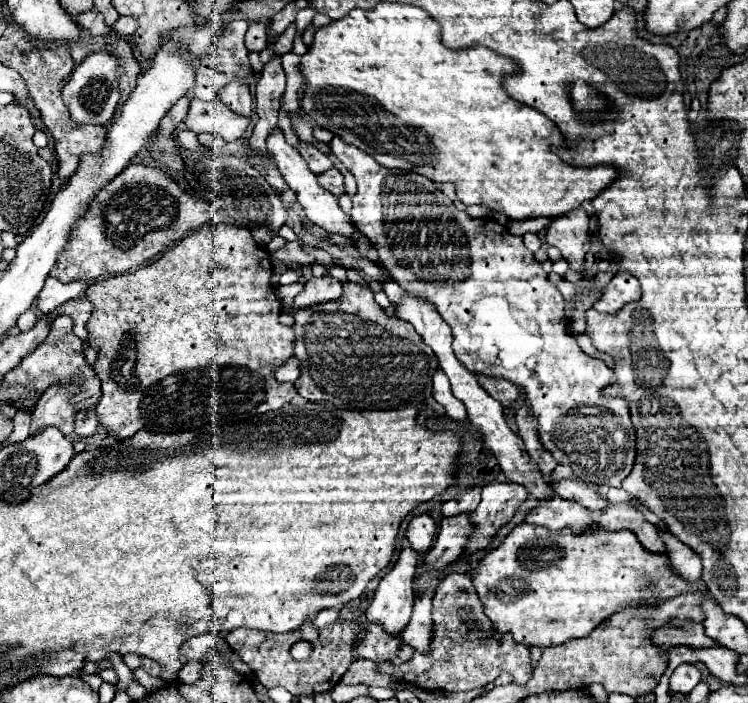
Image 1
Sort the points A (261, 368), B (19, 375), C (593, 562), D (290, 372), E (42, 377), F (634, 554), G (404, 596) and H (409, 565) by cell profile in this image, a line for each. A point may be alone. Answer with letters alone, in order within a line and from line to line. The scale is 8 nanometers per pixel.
A
B E
C F
D
G H

